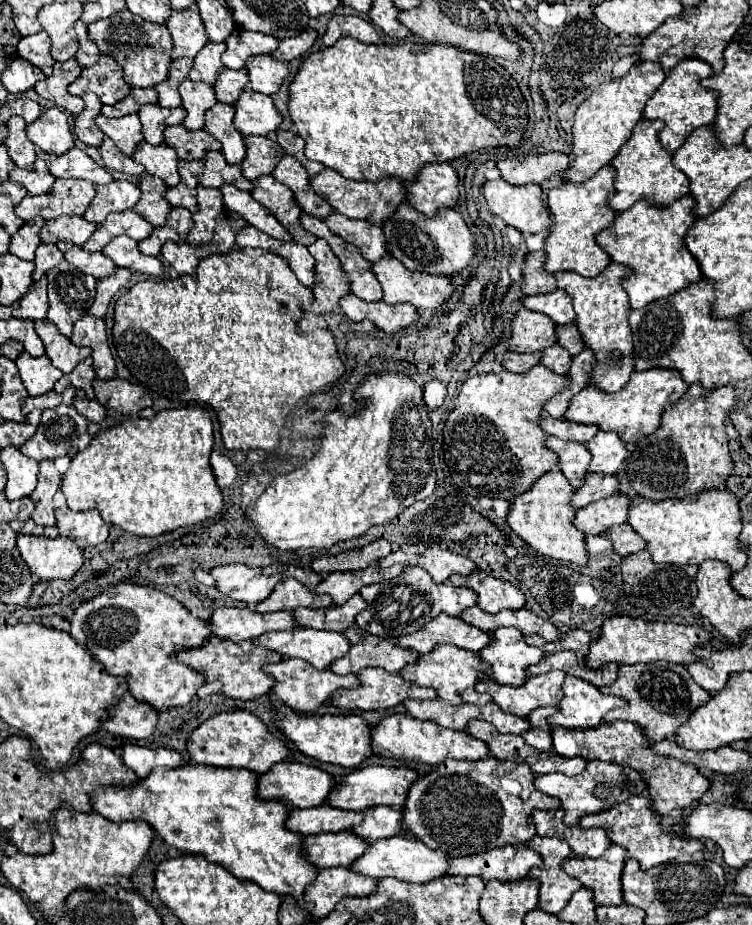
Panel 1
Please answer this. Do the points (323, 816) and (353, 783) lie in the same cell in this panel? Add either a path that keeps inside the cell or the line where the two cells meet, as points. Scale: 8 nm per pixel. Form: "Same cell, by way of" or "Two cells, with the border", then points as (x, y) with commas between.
Two cells, with the border (326, 802), (328, 806), (334, 807), (338, 810), (362, 812)

